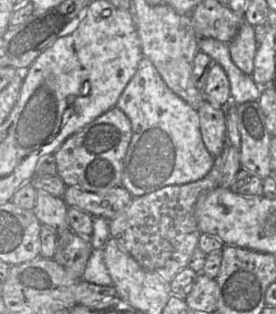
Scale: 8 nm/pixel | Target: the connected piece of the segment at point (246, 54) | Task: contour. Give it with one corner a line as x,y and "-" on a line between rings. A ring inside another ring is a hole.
244,21
236,36
229,42
229,52
234,64
247,75
251,75
254,70
257,47
254,26

